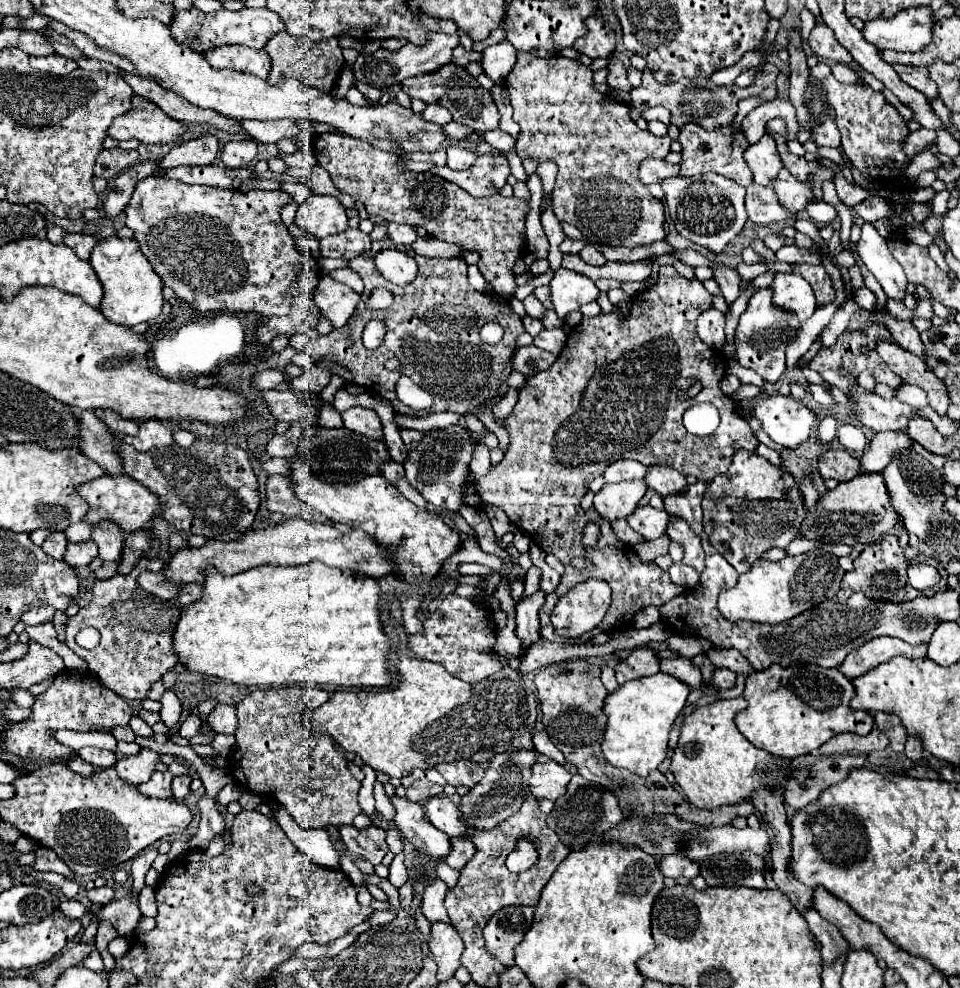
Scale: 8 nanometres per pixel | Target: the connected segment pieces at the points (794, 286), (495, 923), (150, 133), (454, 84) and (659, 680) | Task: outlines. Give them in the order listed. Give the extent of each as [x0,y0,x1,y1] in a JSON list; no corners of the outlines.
[[773,273,815,321],[483,907,533,967],[109,97,185,143],[403,63,499,131],[603,673,691,777]]

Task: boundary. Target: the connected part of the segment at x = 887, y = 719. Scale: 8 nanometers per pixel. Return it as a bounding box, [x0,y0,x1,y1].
[873,713,907,753]

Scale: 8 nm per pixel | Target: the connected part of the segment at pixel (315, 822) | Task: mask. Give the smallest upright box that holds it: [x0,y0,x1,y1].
[229,685,361,829]

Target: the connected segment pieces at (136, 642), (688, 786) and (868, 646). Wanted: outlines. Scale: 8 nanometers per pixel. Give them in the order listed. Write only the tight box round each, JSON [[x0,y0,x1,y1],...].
[[65,557,181,701],[671,697,791,809],[839,637,927,679]]

